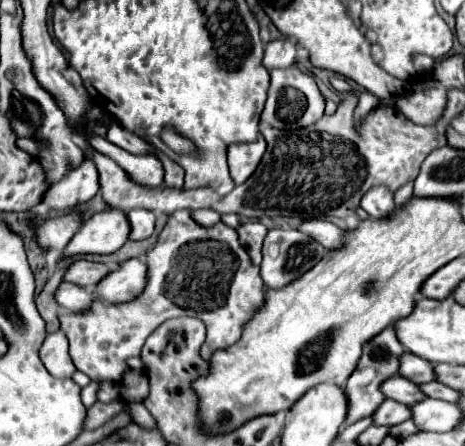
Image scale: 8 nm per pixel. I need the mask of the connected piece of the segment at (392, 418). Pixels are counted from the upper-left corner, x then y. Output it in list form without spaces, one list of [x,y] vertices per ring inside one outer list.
[[[386,400],[372,416],[374,416],[374,424],[394,426],[394,424],[400,424],[400,422],[412,418],[412,410],[410,410],[410,406],[400,404],[396,400]]]

